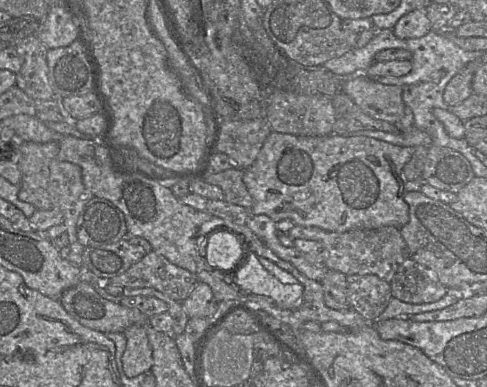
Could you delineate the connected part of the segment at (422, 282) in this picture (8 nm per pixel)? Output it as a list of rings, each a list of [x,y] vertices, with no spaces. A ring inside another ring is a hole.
[[[411,258],[399,266],[389,284],[392,297],[410,304],[432,303],[447,293],[430,269]]]

